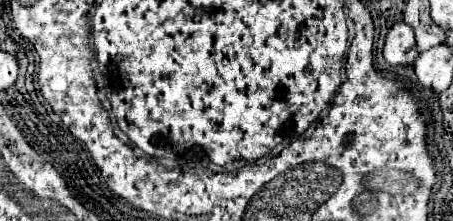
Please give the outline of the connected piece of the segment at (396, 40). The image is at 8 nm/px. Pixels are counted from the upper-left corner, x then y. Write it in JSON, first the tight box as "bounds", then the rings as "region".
{"bounds":[383,21,417,65],"region":[[[397,21],[385,39],[383,57],[389,65],[409,65],[417,57],[417,43],[413,29],[405,21]]]}

